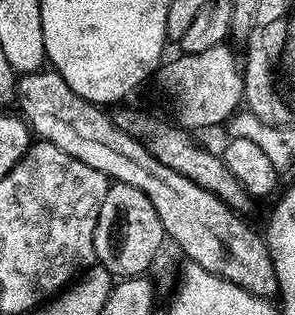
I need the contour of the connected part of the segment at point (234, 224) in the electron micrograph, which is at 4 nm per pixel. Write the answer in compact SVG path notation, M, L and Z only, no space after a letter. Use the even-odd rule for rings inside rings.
M42 68L33 71L32 74L22 74L17 80L16 109L20 117L24 118L31 127L32 133L42 142L55 144L59 152L67 152L67 156L75 156L75 160L83 160L95 172L103 172L109 177L110 183L122 182L131 184L151 200L156 214L159 216L159 224L163 224L166 239L174 242L189 262L199 264L199 268L207 268L207 272L218 274L223 280L251 292L257 298L272 299L277 294L277 277L273 261L269 256L269 249L265 247L265 241L260 233L257 234L244 222L242 215L233 210L223 200L219 200L207 188L199 188L187 176L179 176L167 164L159 164L155 156L137 138L123 132L108 113L104 114L102 107L95 102L89 102L83 96L79 96L63 80L63 76L52 68Z

